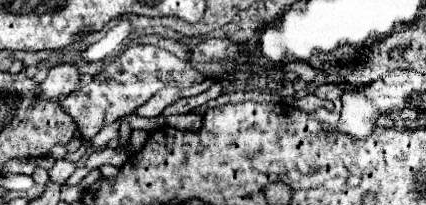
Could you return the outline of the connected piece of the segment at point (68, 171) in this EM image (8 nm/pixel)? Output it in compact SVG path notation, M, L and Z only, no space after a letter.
M57 160L55 166L49 170L49 182L51 182L51 184L59 184L59 186L65 184L67 178L75 172L75 168L77 168L77 164L73 164L73 162Z

